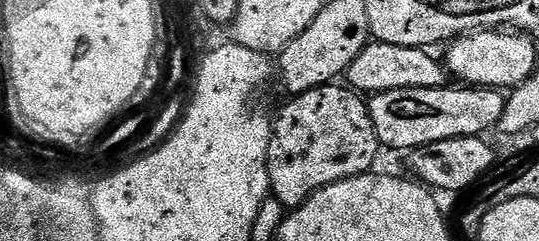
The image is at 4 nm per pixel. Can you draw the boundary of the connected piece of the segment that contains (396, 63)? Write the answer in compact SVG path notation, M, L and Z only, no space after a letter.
M371 40L369 45L352 59L346 69L344 81L349 88L362 95L373 95L384 91L401 89L445 89L447 88L447 70L441 60L433 61L431 54L416 47L396 47L392 43Z

